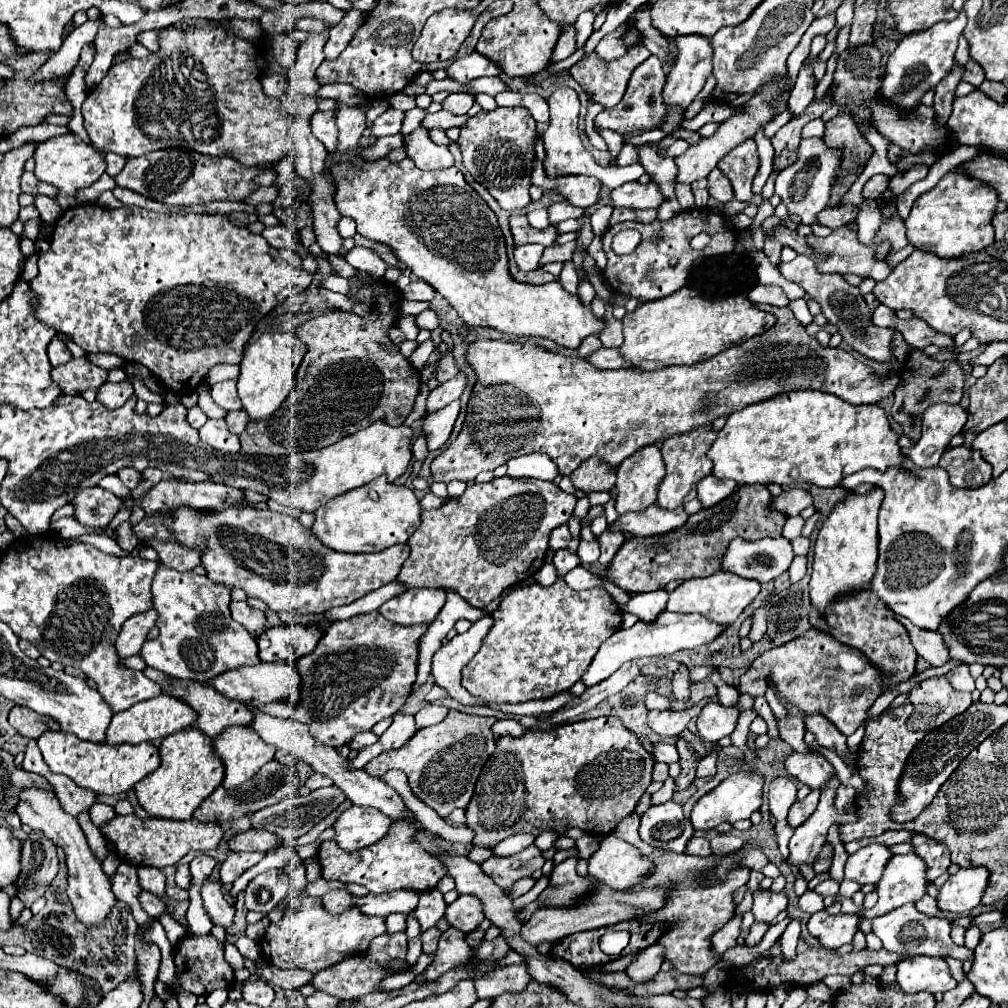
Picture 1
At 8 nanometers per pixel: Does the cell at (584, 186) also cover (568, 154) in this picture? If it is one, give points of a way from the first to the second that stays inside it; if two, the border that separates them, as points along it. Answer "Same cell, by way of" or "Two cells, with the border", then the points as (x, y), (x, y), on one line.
Two cells, with the border (542, 161), (542, 169), (545, 171), (546, 179), (558, 179), (572, 175), (590, 176), (598, 178), (602, 182), (604, 188)

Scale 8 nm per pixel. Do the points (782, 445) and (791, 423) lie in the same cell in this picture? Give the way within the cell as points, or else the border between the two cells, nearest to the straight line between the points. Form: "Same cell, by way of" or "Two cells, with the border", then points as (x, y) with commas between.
Same cell, by way of (784, 434)

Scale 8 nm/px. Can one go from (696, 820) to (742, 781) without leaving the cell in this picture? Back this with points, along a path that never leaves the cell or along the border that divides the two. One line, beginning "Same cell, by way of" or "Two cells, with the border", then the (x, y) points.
Same cell, by way of (719, 804)

